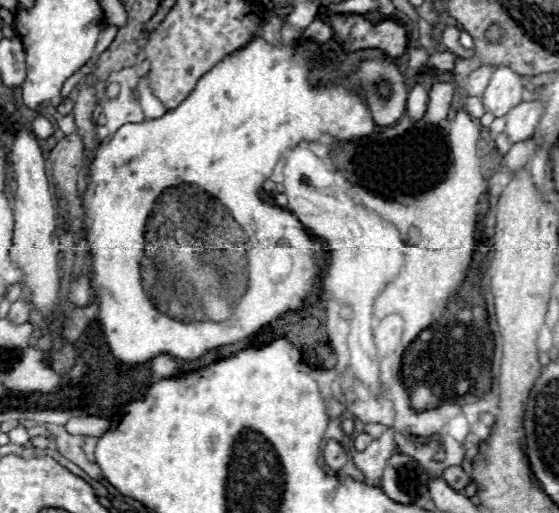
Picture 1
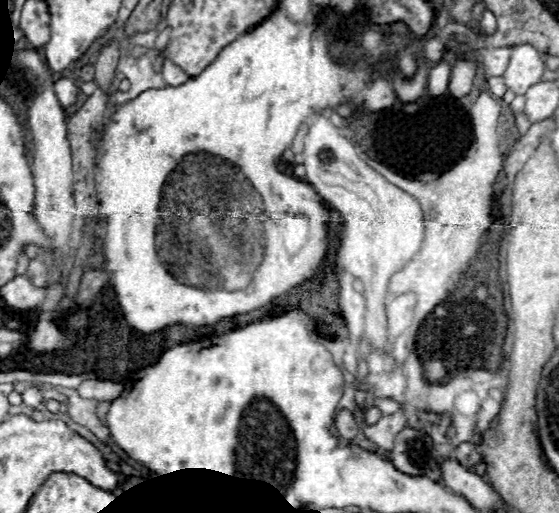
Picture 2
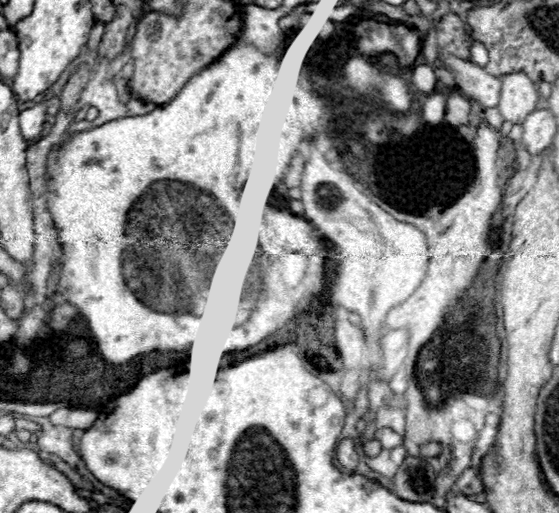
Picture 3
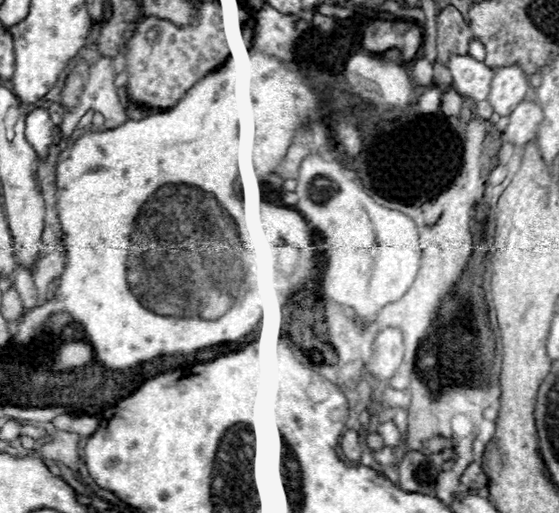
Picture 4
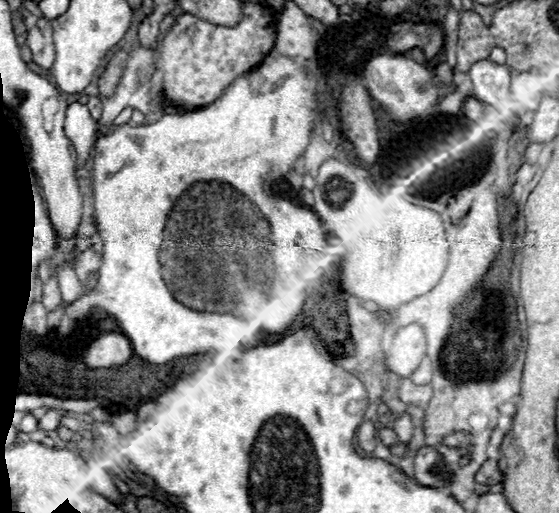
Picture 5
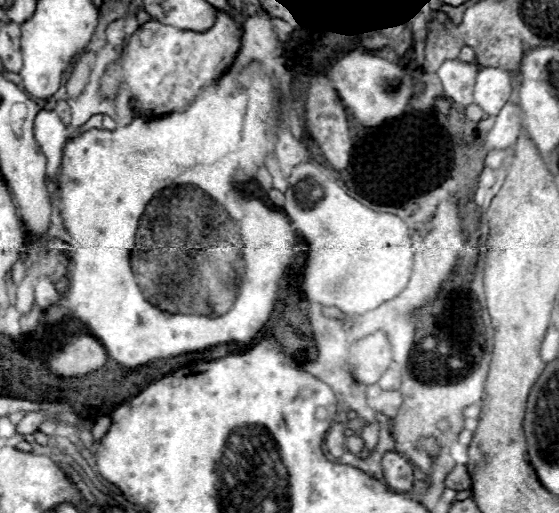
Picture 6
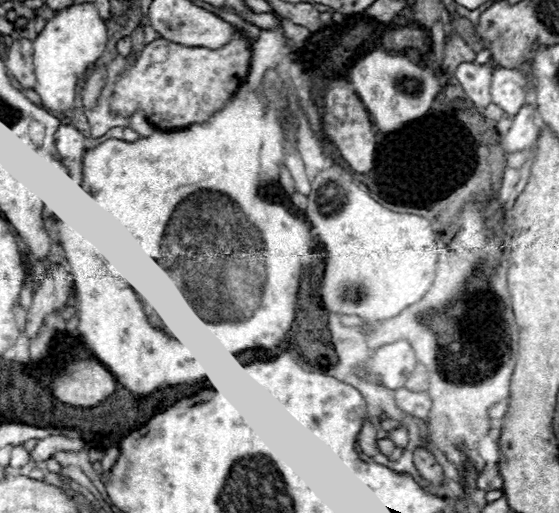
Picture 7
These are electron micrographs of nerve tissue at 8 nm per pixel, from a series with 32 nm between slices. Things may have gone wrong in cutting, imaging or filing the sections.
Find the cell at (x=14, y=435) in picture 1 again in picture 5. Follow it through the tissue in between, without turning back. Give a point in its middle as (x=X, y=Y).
(x=50, y=422)

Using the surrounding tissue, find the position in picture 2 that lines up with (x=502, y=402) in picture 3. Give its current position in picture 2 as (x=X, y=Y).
(x=505, y=376)

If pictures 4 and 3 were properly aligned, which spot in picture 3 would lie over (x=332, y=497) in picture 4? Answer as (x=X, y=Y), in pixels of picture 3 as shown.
(x=327, y=502)

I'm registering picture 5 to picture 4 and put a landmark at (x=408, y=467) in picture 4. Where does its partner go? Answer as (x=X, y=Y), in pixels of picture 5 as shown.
(x=423, y=462)

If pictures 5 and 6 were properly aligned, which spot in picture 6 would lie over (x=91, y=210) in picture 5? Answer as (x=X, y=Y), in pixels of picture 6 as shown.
(x=63, y=216)

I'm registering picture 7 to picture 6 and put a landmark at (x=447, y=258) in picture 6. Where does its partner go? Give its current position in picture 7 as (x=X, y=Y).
(x=472, y=258)

